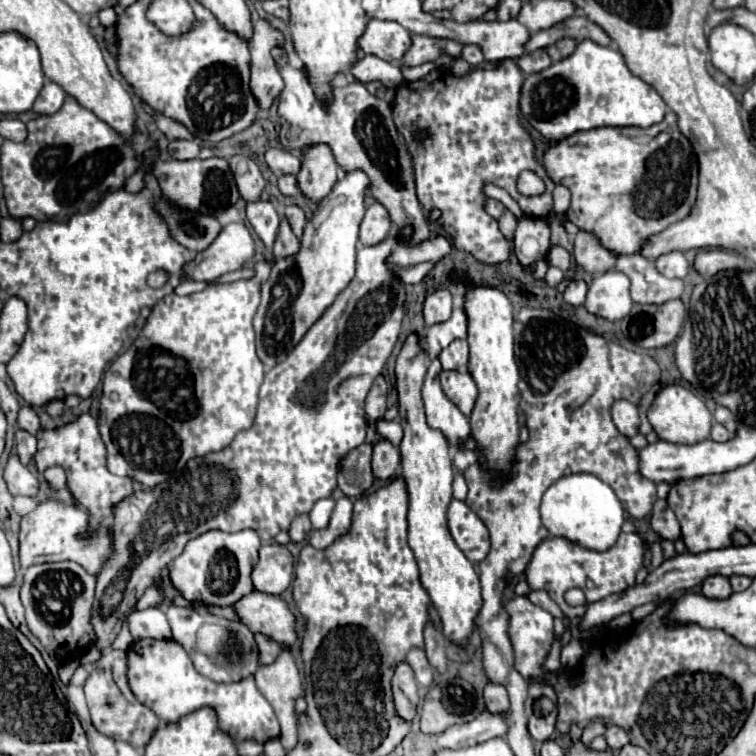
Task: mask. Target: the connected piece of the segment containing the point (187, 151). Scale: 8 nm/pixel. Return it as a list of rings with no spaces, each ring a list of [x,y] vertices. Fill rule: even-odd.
[[[172,140],[168,144],[168,154],[172,158],[188,160],[188,158],[196,158],[198,152],[200,152],[200,144],[194,140]]]

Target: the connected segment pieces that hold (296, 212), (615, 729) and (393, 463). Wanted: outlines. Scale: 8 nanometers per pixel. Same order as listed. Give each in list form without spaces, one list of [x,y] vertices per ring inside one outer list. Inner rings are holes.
[[[286,206],[284,216],[286,216],[286,220],[290,222],[290,226],[292,226],[294,234],[296,234],[298,238],[302,238],[302,230],[304,230],[304,226],[306,226],[304,210],[302,210],[302,208],[298,208],[298,206]]]
[[[610,726],[610,728],[606,730],[606,740],[608,740],[608,746],[610,746],[612,750],[620,750],[622,746],[626,746],[626,744],[630,742],[626,730],[620,728],[620,726]]]
[[[378,440],[372,452],[372,472],[380,480],[392,478],[400,468],[400,450],[388,440]]]

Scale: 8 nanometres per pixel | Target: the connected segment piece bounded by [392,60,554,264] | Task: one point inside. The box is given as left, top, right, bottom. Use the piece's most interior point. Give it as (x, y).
(474, 137)

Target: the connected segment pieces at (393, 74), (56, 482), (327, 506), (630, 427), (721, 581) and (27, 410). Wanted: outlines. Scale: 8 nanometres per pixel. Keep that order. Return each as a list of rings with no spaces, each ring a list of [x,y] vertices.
[[[366,56],[364,60],[352,64],[348,68],[348,72],[354,78],[358,78],[360,82],[374,82],[376,80],[376,82],[382,82],[386,88],[392,88],[392,90],[396,90],[400,86],[400,80],[402,80],[400,70],[394,64],[384,62],[376,56]]]
[[[50,466],[46,472],[44,472],[46,480],[50,482],[50,486],[54,490],[60,490],[66,486],[66,474],[64,474],[64,468],[62,466]]]
[[[322,498],[314,504],[314,508],[310,510],[310,520],[314,528],[326,528],[328,526],[328,518],[334,510],[334,498]]]
[[[616,400],[612,406],[612,420],[614,420],[620,434],[624,434],[628,438],[638,434],[640,416],[638,416],[636,404],[632,404],[628,400]]]
[[[710,576],[702,584],[702,594],[708,596],[708,598],[722,600],[722,598],[728,598],[732,594],[732,588],[730,588],[728,578],[724,578],[724,576]]]
[[[22,406],[20,412],[18,412],[18,428],[20,430],[26,430],[30,434],[36,434],[40,430],[40,420],[36,416],[36,412],[30,408],[30,406]]]

